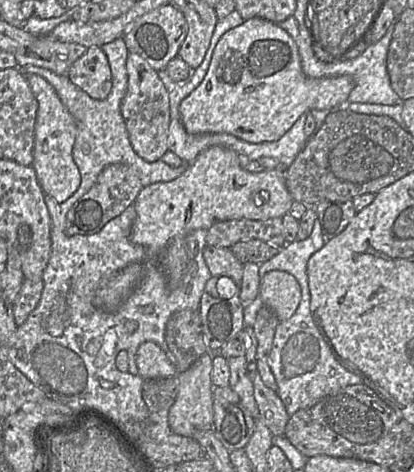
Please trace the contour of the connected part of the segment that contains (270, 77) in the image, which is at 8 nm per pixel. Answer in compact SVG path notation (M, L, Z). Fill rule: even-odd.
M252 18L246 20L242 25L229 30L221 37L214 49L207 74L199 86L181 101L179 113L184 128L190 134L227 133L249 143L273 142L280 139L304 113L312 110L337 110L344 107L354 85L353 78L348 75L324 78L310 78L306 76L301 68L297 44L292 37L279 27L277 23L261 18Z

